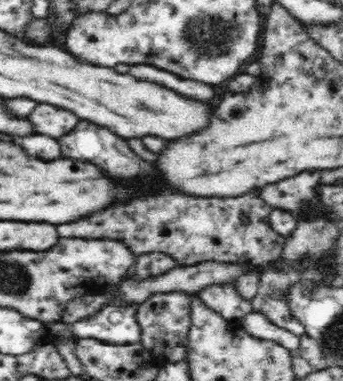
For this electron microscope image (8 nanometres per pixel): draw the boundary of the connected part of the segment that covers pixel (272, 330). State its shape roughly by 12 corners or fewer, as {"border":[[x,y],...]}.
{"border":[[252,310],[241,321],[255,338],[272,340],[296,354],[300,336]]}

